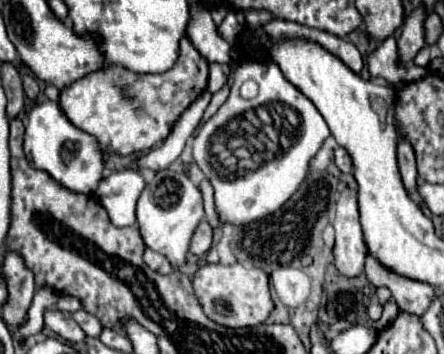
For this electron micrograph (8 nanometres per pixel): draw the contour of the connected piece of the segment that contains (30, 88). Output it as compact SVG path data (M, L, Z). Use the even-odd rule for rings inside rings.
M29 75L23 77L23 89L25 89L25 95L27 95L31 101L37 99L37 95L39 95L39 85L37 85L37 81L35 81L33 77L29 77Z

